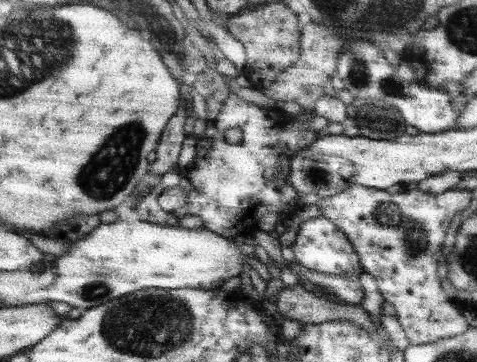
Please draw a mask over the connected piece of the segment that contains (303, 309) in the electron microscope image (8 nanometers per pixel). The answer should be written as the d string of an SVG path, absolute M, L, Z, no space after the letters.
M301 282L282 290L276 296L278 312L288 319L304 324L320 325L328 321L351 321L366 328L374 335L377 332L371 315L361 306L346 304L342 300L337 303L328 301L326 296L316 297L314 293L306 291Z

